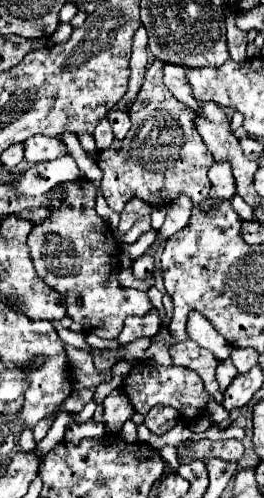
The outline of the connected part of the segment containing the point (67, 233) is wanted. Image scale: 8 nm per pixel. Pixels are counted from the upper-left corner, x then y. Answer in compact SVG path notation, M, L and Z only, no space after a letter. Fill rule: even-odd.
M78 178L74 182L60 184L66 188L66 202L58 210L50 210L50 218L32 228L28 236L28 248L32 252L32 260L38 276L56 292L60 292L68 302L68 316L74 322L84 324L86 332L96 334L100 338L116 338L124 326L128 316L146 316L152 310L152 302L146 292L122 288L118 282L120 274L120 244L116 242L112 228L96 214L96 186L90 180Z

